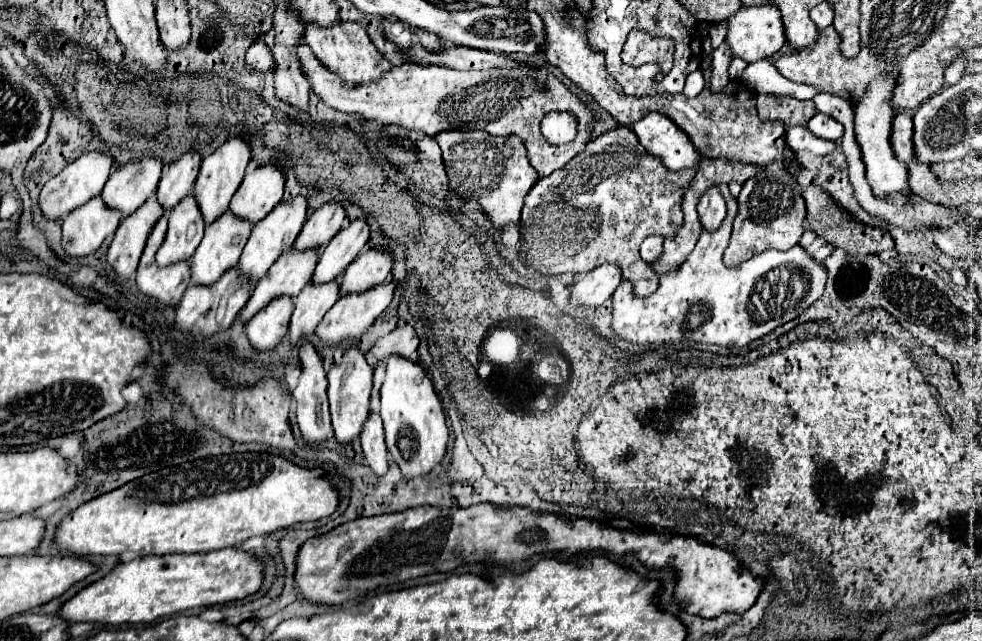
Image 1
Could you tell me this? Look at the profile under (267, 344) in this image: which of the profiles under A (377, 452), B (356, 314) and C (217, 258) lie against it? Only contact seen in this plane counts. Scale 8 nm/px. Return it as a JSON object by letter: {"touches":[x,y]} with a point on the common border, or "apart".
{"A":"apart","B":"apart","C":"apart"}

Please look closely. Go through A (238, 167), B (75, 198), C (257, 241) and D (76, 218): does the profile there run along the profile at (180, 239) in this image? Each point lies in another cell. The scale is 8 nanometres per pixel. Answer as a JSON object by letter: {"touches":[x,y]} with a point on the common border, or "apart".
{"A":{"touches":[198,209]},"B":"apart","C":"apart","D":"apart"}

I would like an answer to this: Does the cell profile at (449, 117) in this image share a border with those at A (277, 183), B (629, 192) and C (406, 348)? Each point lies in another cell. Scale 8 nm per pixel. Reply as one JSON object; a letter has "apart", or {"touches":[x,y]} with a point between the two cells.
{"A":"apart","B":{"touches":[567,162]},"C":"apart"}

